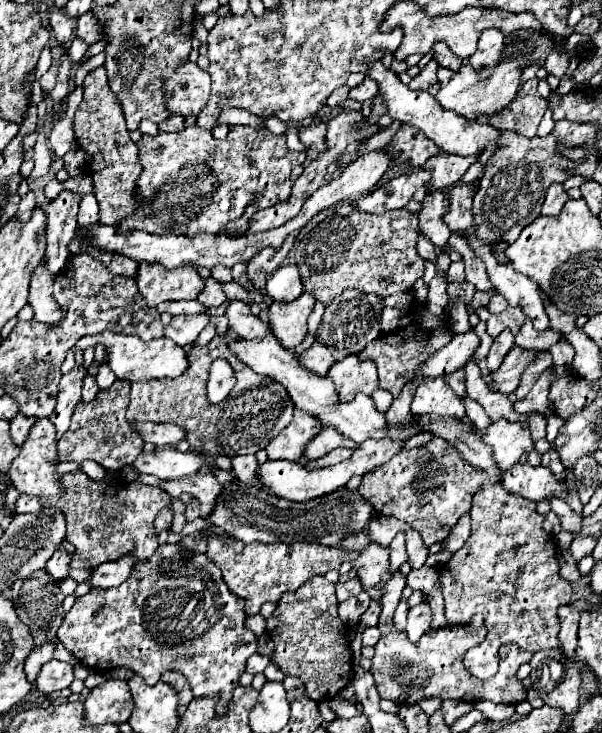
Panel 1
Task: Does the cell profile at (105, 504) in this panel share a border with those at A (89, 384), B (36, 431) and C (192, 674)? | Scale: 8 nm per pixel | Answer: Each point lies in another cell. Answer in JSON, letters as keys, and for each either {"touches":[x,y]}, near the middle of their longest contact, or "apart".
{"A":"apart","B":{"touches":[57,493]},"C":{"touches":[150,556]}}

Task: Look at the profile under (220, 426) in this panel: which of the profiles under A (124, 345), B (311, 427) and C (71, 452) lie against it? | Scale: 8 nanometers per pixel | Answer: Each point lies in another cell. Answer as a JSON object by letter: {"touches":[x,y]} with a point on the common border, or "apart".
{"A":{"touches":[139,380]},"B":{"touches":[281,429]},"C":{"touches":[127,406]}}

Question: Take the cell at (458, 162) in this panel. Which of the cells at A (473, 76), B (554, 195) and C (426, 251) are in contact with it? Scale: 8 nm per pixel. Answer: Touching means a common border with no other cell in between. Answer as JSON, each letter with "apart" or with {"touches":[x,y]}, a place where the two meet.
{"A":"apart","B":"apart","C":"apart"}

